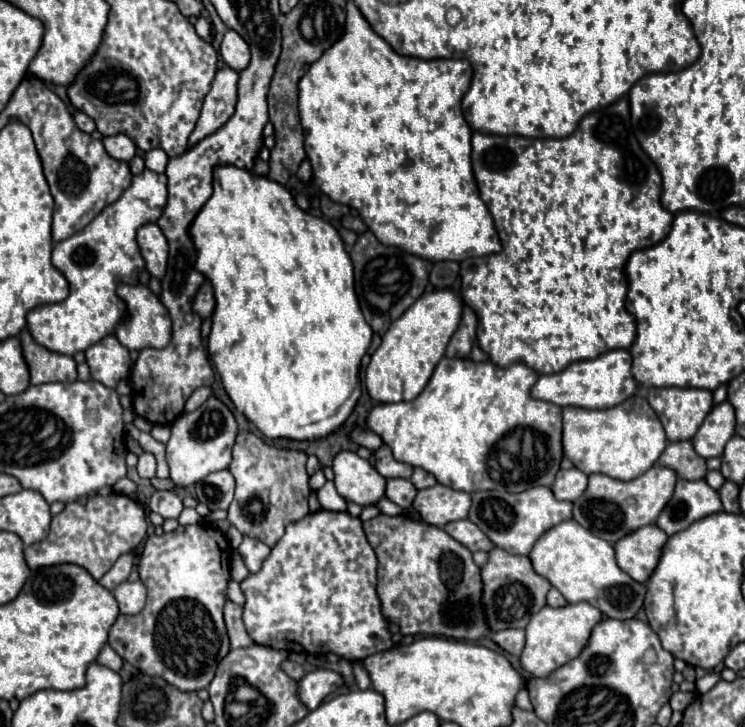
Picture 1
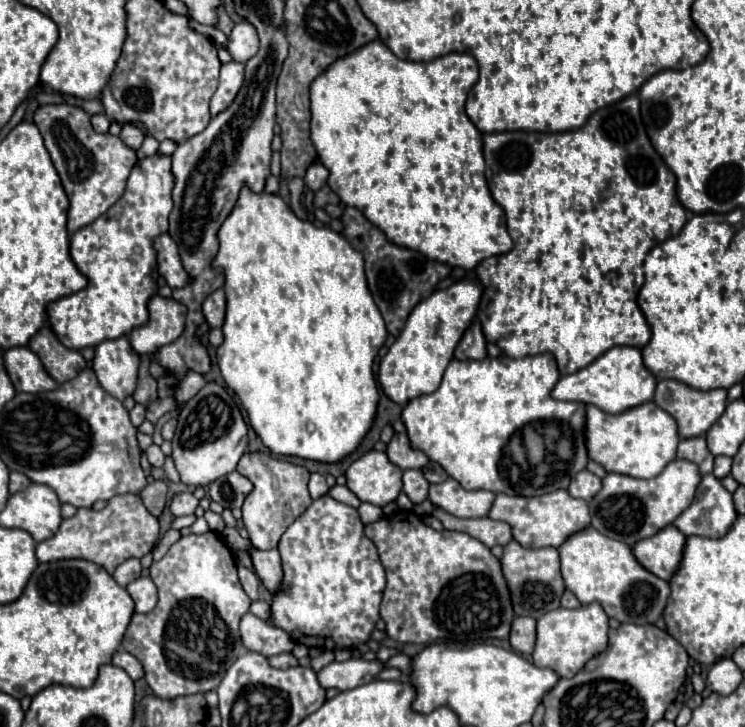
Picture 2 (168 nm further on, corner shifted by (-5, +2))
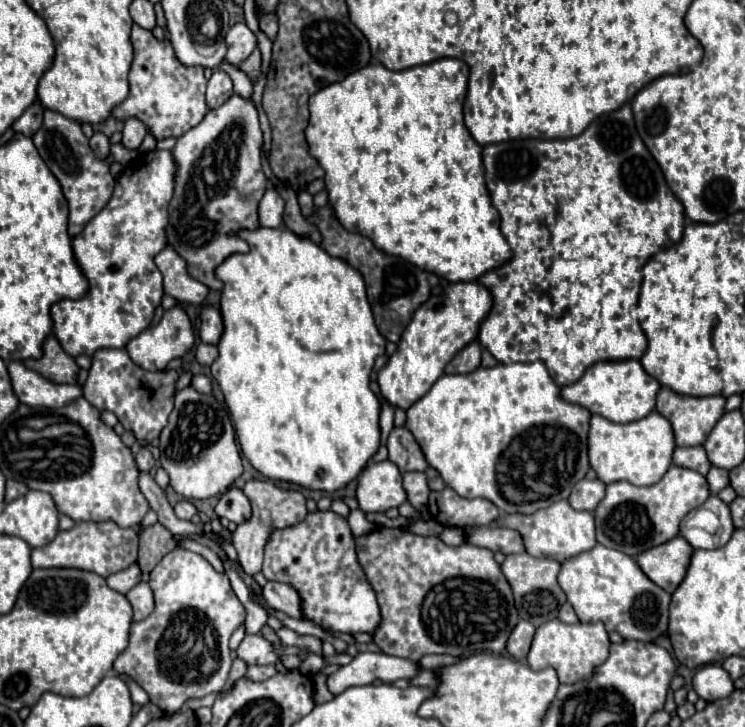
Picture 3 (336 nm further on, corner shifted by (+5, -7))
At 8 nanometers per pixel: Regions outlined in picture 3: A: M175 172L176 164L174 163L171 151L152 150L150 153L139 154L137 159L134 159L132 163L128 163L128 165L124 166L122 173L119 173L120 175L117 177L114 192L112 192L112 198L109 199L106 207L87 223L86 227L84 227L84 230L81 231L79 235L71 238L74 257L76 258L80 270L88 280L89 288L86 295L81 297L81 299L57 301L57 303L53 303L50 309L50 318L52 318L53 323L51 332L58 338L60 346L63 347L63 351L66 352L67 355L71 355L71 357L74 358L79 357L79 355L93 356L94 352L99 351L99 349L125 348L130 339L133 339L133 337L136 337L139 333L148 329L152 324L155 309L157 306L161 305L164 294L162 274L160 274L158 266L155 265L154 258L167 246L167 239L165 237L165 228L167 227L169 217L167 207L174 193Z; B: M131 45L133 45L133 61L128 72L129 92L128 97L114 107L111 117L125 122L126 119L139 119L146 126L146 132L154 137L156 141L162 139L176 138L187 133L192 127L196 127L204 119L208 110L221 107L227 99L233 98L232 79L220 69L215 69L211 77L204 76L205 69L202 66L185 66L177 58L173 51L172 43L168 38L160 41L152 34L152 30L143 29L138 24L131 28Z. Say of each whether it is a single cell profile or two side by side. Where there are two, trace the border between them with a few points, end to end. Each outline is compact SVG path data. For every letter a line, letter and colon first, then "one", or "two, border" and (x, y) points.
A: one
B: two, border (207, 78), (204, 101), (208, 109)

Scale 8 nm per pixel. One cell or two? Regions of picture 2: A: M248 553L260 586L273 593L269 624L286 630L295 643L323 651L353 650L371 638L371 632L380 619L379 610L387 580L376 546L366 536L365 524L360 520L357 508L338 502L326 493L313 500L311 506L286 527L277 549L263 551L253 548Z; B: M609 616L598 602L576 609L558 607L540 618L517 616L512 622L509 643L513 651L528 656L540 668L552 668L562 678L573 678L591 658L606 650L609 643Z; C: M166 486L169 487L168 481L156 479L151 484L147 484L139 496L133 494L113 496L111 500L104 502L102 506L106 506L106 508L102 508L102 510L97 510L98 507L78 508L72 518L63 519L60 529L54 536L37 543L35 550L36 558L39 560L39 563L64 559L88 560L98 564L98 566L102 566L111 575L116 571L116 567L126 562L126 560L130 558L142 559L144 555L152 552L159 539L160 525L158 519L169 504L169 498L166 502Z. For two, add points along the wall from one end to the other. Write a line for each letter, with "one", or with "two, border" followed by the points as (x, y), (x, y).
A: two, border (278, 549), (282, 566), (282, 580), (279, 589), (273, 594)
B: two, border (537, 619), (535, 643), (529, 657)
C: two, border (139, 496), (143, 505), (157, 519)

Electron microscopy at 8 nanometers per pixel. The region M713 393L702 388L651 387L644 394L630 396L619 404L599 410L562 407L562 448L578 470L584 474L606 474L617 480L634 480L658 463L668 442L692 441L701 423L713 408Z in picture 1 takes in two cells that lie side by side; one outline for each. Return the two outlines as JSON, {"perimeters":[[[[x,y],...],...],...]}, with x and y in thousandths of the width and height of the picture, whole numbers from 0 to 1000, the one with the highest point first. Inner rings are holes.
{"perimeters":[[[[874,532],[864,542],[885,574],[897,608],[929,607],[958,557],[956,538],[942,534]]],[[[863,541],[804,564],[754,560],[756,626],[784,652],[804,651],[828,660],[851,660],[883,637],[895,611],[887,579]]]]}

